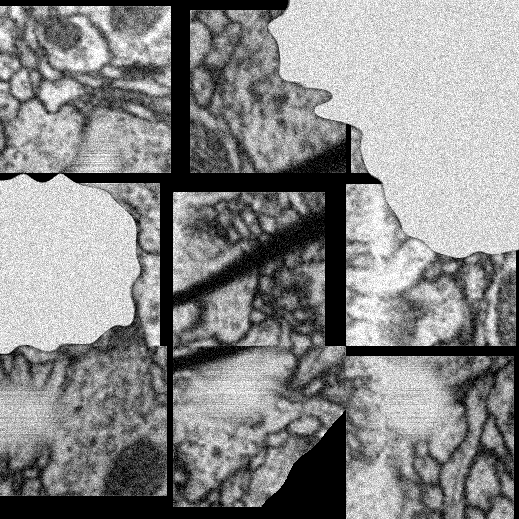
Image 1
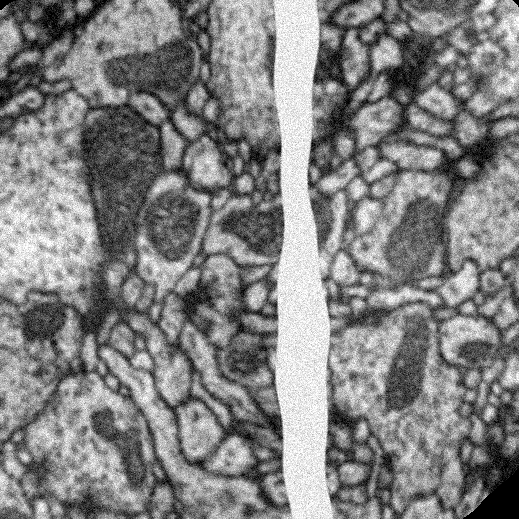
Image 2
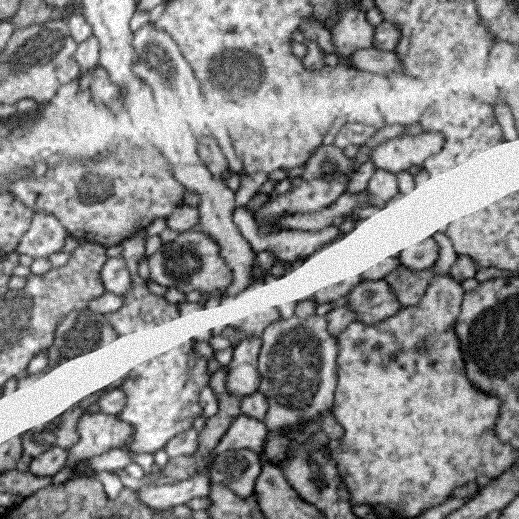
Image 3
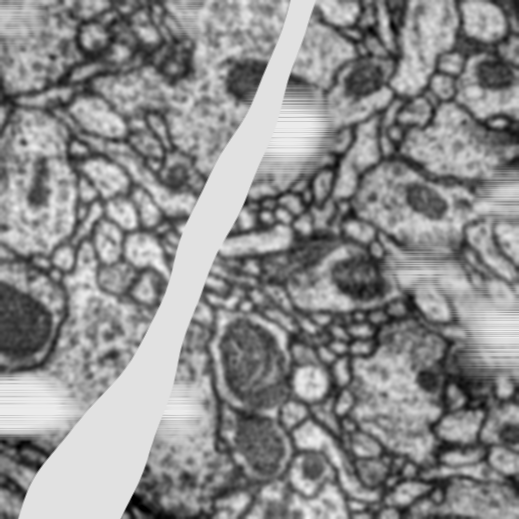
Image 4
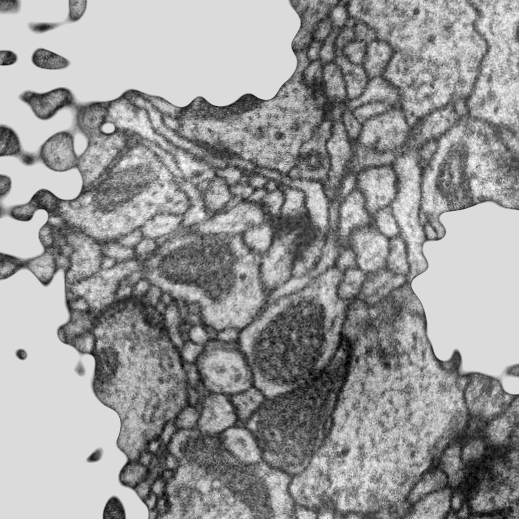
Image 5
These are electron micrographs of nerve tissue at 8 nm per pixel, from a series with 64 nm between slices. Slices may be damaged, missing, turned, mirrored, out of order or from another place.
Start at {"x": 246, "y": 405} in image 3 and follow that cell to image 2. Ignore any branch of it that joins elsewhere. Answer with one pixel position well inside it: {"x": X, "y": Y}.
{"x": 173, "y": 144}

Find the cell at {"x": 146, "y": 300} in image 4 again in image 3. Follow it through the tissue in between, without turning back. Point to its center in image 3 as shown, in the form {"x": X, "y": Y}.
{"x": 373, "y": 300}

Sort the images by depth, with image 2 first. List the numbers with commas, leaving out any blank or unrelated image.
2, 5, 1, 4, 3

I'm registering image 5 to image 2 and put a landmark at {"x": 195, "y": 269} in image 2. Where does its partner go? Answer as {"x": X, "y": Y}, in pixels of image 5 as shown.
{"x": 296, "y": 275}

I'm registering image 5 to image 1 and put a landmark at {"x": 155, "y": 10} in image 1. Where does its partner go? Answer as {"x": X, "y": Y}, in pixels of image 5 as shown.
{"x": 252, "y": 103}

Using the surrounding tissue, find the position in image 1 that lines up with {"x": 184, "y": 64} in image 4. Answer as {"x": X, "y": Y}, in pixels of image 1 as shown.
{"x": 358, "y": 448}

